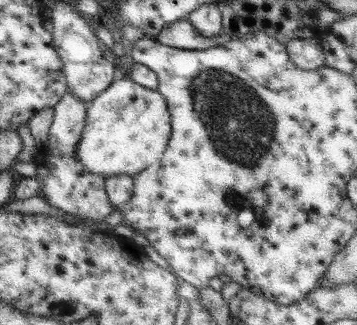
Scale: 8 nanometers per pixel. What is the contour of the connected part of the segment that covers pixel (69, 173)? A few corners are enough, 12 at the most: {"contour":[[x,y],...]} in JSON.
{"contour":[[85,101],[54,107],[43,198],[100,222],[113,214],[106,178],[78,159]]}

